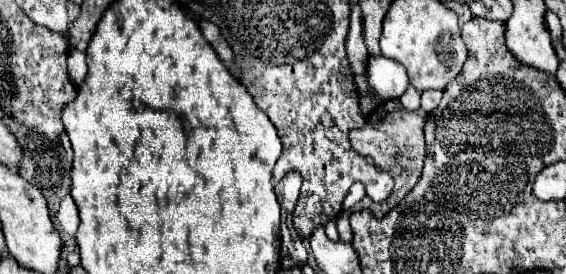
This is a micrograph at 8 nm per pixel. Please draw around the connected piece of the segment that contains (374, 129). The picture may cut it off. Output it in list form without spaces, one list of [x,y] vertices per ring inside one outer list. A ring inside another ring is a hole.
[[[396,99],[392,101],[386,101],[382,105],[378,105],[370,115],[368,115],[368,121],[362,129],[352,129],[350,131],[350,143],[356,151],[360,151],[362,155],[370,155],[374,157],[374,165],[378,167],[384,167],[388,169],[390,173],[394,173],[394,193],[388,201],[382,201],[382,203],[372,203],[370,199],[362,199],[360,203],[356,203],[356,207],[352,207],[350,211],[344,211],[340,215],[340,219],[336,221],[338,225],[338,233],[340,233],[340,239],[344,243],[350,243],[352,241],[352,229],[350,229],[350,223],[348,223],[348,217],[352,215],[354,209],[372,209],[374,213],[378,213],[380,217],[384,217],[392,207],[396,207],[404,197],[406,193],[416,185],[418,177],[420,177],[420,171],[418,167],[422,167],[422,161],[424,161],[424,133],[422,133],[422,127],[424,127],[424,121],[426,121],[426,111],[418,109],[418,111],[406,111]]]

